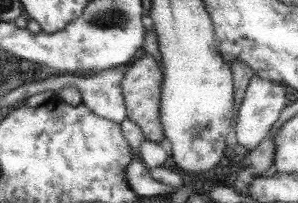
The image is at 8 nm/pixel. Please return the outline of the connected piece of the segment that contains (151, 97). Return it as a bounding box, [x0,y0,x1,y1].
[120,55,164,142]

